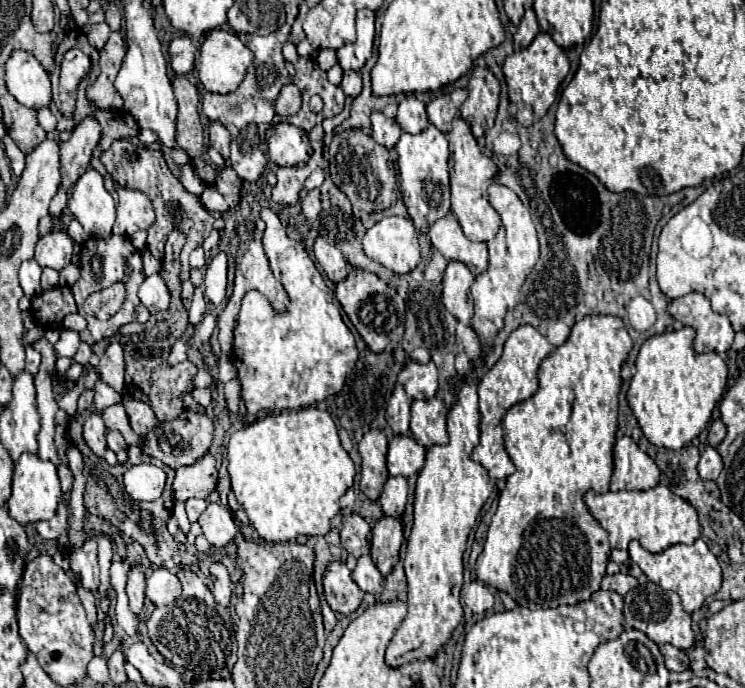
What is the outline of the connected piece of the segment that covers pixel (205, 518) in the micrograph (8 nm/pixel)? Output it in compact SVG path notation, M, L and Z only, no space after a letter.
M219 503L207 505L207 509L199 517L199 525L201 525L207 541L217 549L229 545L239 531L235 521L233 521L231 511Z

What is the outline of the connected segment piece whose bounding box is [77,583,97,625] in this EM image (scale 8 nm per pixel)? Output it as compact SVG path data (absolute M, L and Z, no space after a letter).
M81 583L77 585L77 593L79 593L79 597L81 597L81 601L83 601L83 607L85 607L85 611L87 611L87 619L89 619L89 623L97 623L97 599L95 599L95 593L91 593L89 589L85 589Z

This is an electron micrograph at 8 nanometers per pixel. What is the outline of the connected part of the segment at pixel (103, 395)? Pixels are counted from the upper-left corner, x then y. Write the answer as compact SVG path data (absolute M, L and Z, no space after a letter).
M99 379L95 385L95 409L101 413L103 409L115 403L121 403L121 395L113 387L109 387L105 381Z

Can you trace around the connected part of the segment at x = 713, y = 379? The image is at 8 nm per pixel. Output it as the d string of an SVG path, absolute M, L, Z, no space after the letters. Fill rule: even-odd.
M683 327L679 331L669 331L663 335L655 335L647 339L637 355L637 373L631 379L629 391L627 391L627 403L643 431L649 443L657 447L665 447L671 451L679 451L687 447L695 437L699 437L705 427L711 421L711 413L717 405L717 401L725 393L727 385L727 365L717 353L701 353L697 355L691 345L693 345L695 331L691 327Z

